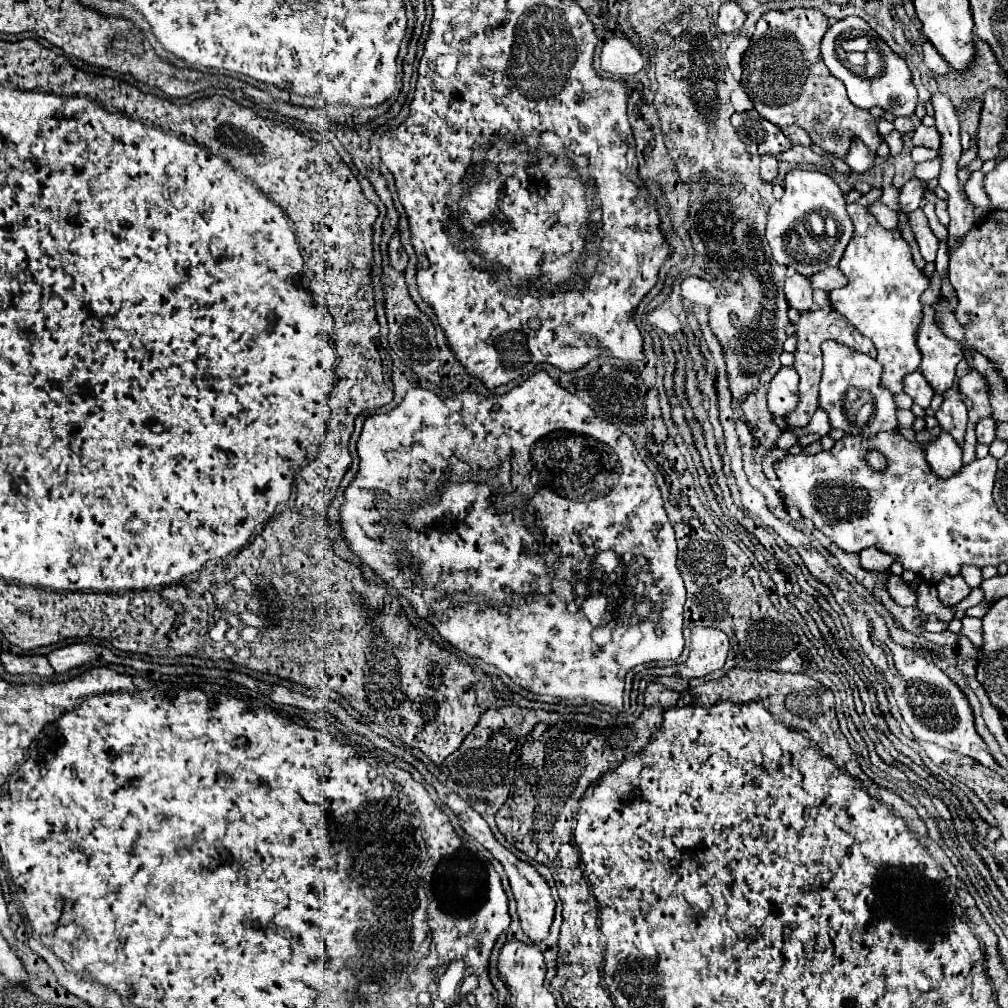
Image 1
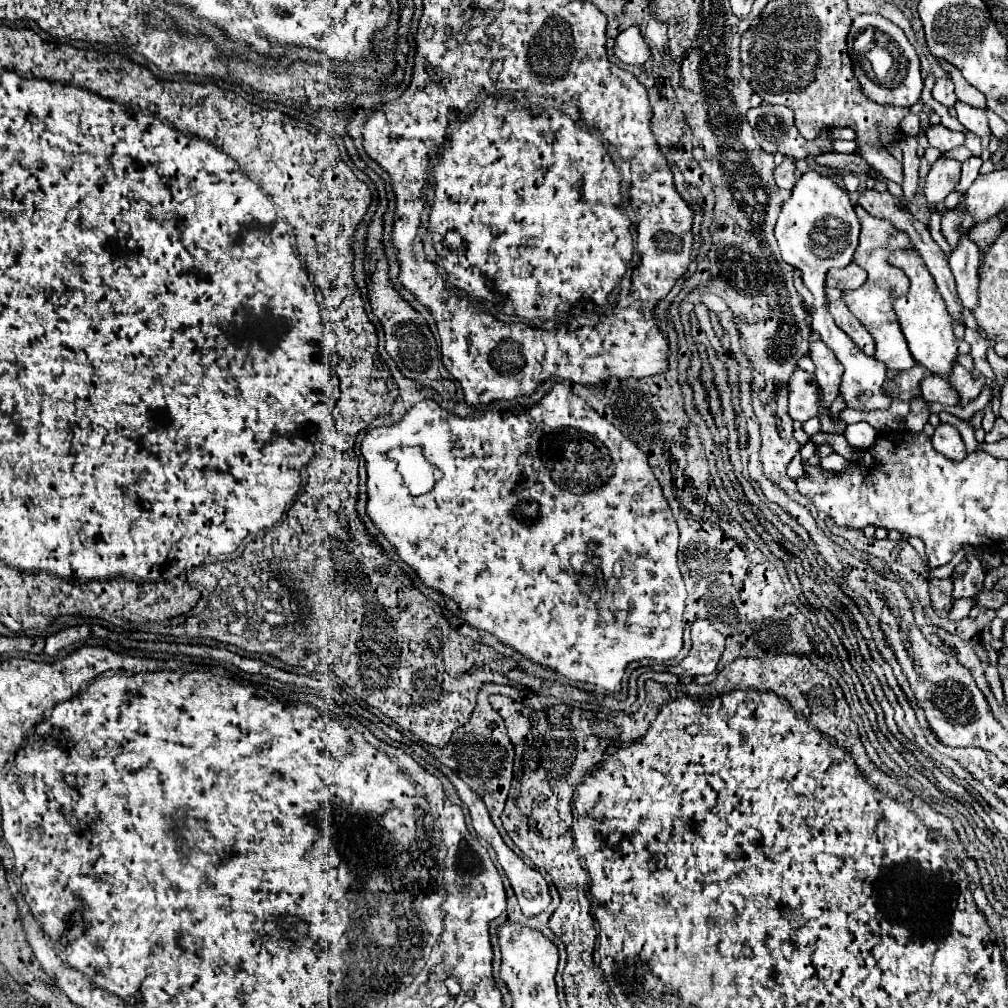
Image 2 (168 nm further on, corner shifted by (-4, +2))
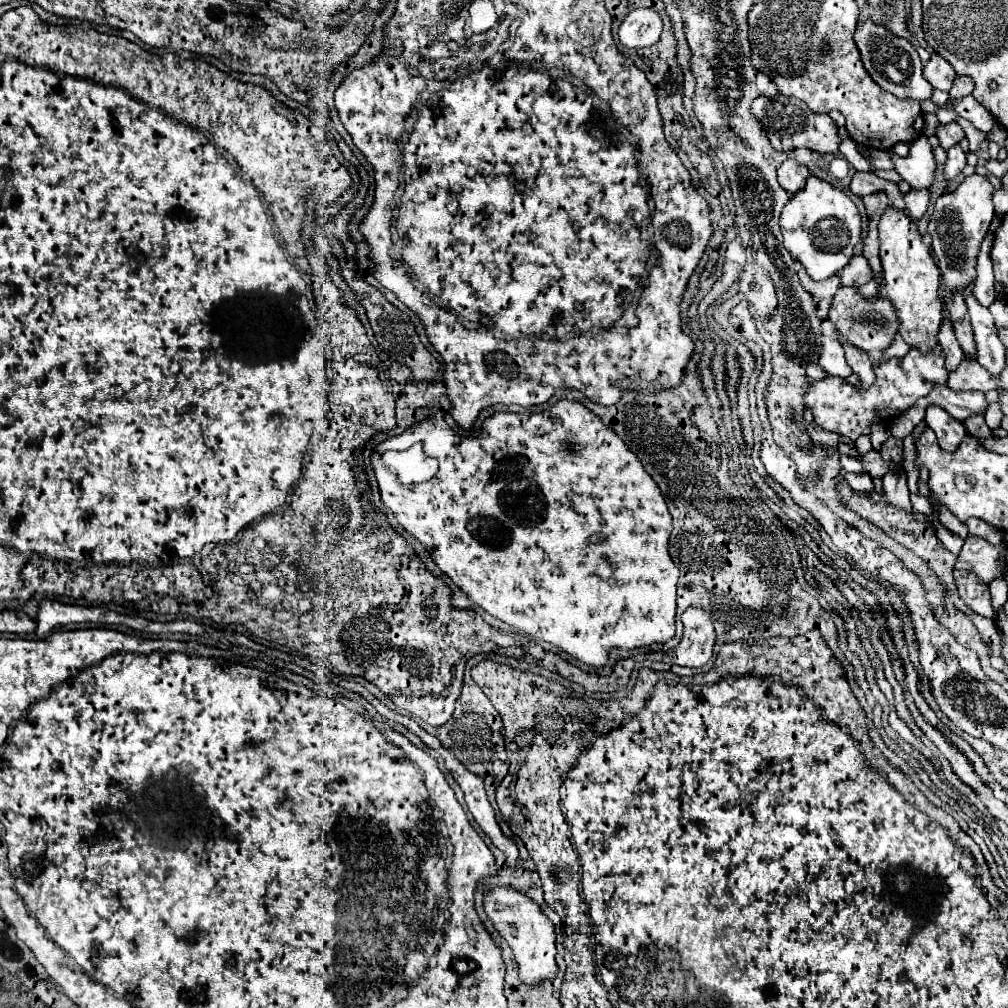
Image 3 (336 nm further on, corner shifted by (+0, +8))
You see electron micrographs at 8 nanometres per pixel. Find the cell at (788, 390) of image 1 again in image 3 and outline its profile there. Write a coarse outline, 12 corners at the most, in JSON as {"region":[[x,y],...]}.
{"region":[[944,353],[874,365],[864,391],[812,381],[804,399],[826,431],[858,439],[948,381]]}

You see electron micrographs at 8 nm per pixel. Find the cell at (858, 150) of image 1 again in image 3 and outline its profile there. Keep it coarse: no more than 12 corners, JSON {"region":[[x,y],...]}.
{"region":[[920,136],[894,169],[912,189],[934,183],[933,148]]}

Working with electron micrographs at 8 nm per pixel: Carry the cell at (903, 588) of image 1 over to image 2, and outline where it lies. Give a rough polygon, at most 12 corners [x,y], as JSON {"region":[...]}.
{"region":[[950,579],[930,581],[930,601],[936,611],[950,611]]}

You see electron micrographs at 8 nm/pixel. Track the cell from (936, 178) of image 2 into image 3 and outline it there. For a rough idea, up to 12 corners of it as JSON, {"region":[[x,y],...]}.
{"region":[[960,145],[948,149],[944,177],[952,181],[966,167]]}

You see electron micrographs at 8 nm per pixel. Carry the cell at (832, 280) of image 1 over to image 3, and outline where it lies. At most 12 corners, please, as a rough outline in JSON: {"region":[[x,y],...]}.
{"region":[[854,255],[838,273],[842,285],[860,285],[874,279],[864,255]]}

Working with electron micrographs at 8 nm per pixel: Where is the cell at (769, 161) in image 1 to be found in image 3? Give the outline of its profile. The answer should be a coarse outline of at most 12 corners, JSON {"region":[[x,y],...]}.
{"region":[[792,161],[778,167],[778,183],[788,193],[802,191],[808,167]]}

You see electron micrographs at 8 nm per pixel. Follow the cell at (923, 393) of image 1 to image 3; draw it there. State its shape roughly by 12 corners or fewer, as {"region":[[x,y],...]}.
{"region":[[936,385],[914,407],[940,405],[954,419],[984,415],[982,391],[956,393]]}

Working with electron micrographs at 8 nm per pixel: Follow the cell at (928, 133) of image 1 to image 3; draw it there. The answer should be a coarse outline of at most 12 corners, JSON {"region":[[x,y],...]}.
{"region":[[958,123],[938,127],[936,137],[944,149],[960,143],[964,131]]}

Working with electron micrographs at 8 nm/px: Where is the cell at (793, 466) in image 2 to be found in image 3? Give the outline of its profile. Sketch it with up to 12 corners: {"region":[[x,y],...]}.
{"region":[[845,473],[844,478],[856,491],[875,491],[868,473]]}

